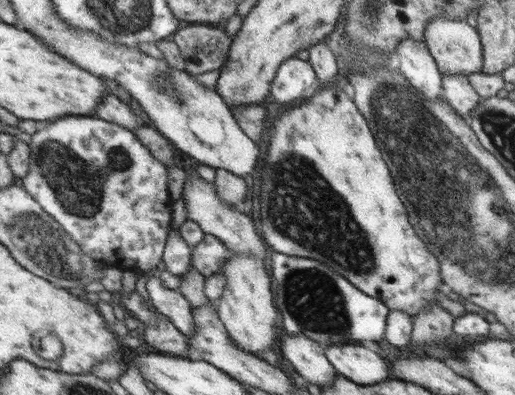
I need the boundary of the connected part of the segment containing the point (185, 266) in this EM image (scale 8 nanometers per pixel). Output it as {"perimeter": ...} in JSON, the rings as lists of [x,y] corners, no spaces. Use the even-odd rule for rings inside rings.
{"perimeter":[[[172,229],[165,250],[165,264],[172,274],[184,278],[194,264],[194,247],[182,236],[180,230]]]}

